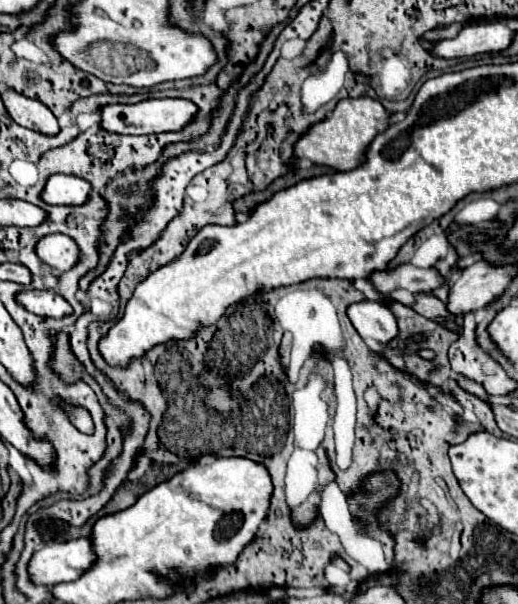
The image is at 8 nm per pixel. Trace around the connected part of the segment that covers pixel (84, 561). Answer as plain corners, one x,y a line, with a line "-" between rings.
87,537
71,541
47,541
35,549
27,573
35,585
57,585
75,581
95,561

